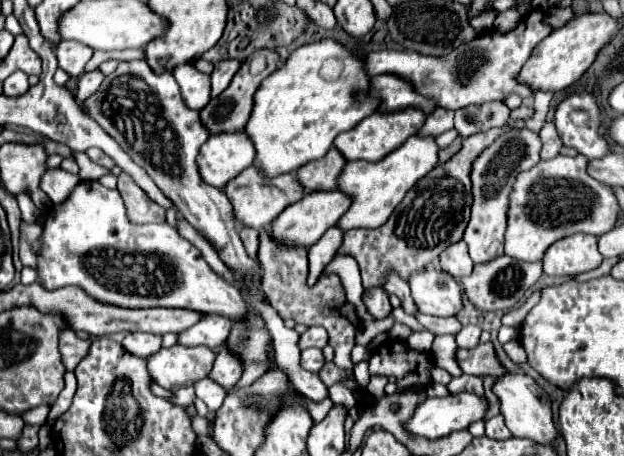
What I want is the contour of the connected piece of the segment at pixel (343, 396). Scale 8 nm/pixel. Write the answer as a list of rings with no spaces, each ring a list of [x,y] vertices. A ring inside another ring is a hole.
[[[336,383],[328,388],[328,391],[333,404],[343,405],[347,409],[347,415],[349,410],[357,404],[353,391],[341,383]]]

